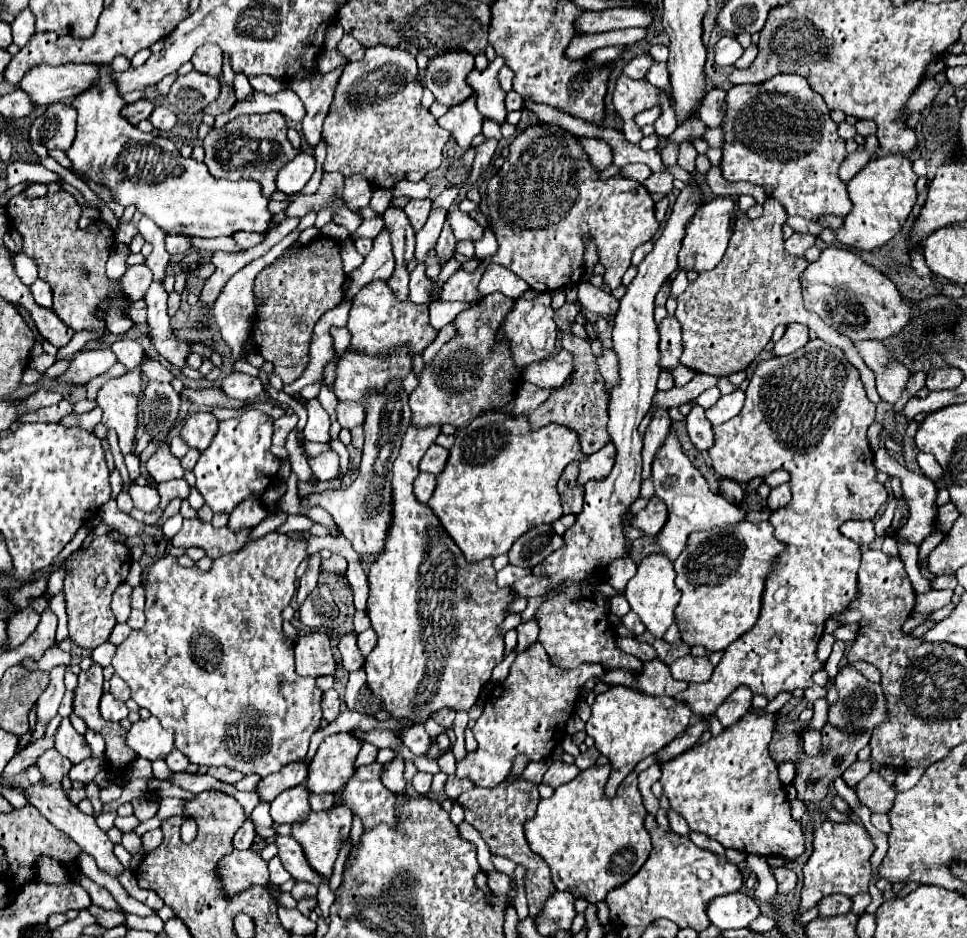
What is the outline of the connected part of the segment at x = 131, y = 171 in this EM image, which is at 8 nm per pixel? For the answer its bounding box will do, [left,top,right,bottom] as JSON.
[66,69,272,237]

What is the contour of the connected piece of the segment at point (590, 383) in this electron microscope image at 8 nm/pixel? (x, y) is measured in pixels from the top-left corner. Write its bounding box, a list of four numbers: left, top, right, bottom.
[528,303,610,455]

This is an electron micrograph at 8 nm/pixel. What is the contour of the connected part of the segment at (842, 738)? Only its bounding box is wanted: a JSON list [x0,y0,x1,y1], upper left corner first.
[794,725,870,805]

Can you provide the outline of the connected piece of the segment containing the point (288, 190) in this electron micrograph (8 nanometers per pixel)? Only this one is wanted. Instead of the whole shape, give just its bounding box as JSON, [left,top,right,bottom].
[276,151,316,195]

